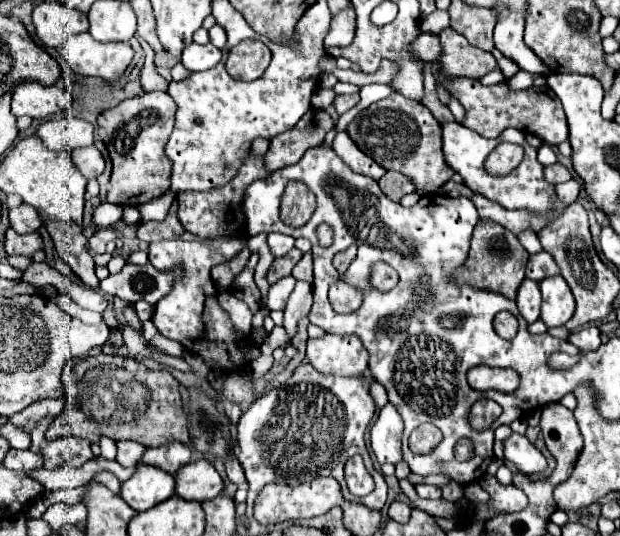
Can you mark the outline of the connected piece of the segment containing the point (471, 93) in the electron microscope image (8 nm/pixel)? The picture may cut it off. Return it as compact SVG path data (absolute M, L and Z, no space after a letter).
M439 61L431 63L431 71L435 77L435 83L441 83L449 91L449 95L455 97L465 107L469 121L463 121L463 125L487 139L499 137L501 131L505 131L507 127L537 135L549 147L557 147L569 137L569 127L567 127L565 113L563 113L563 105L561 101L557 101L557 95L549 87L529 87L523 91L513 91L507 85L507 81L483 87L479 79L469 79L469 77L445 79L441 77Z

